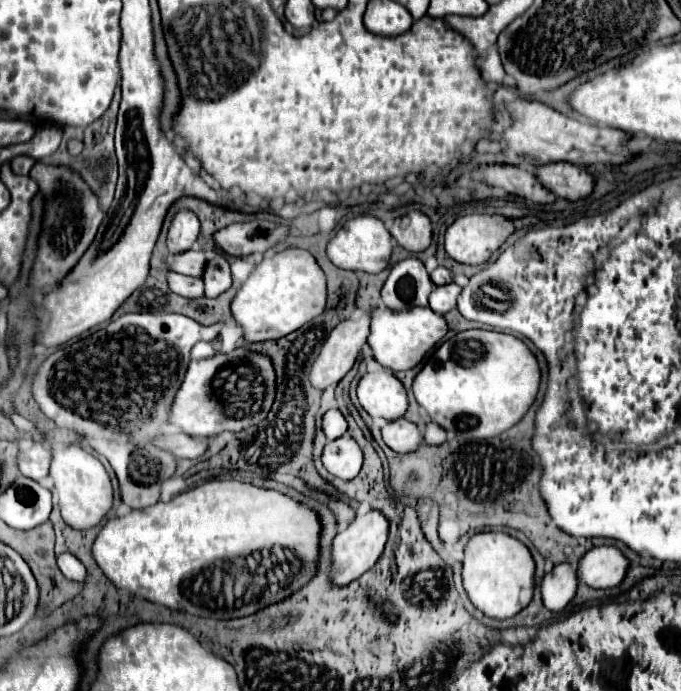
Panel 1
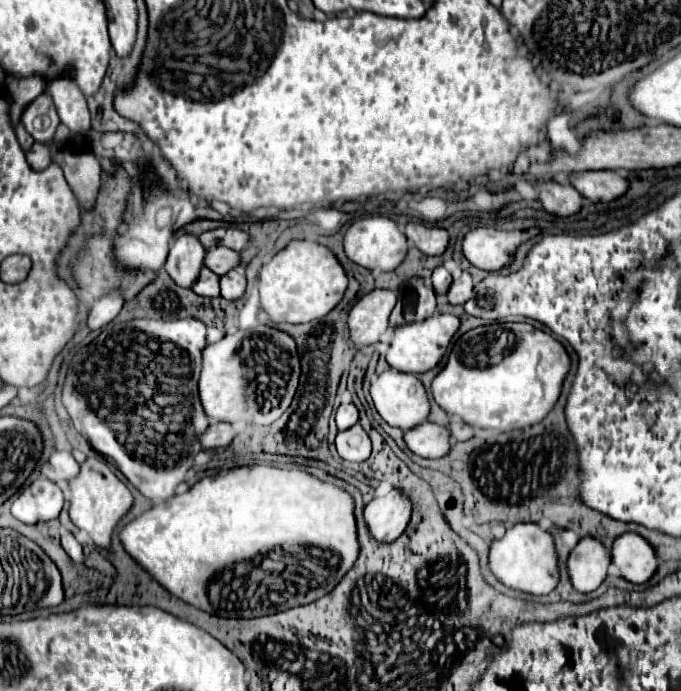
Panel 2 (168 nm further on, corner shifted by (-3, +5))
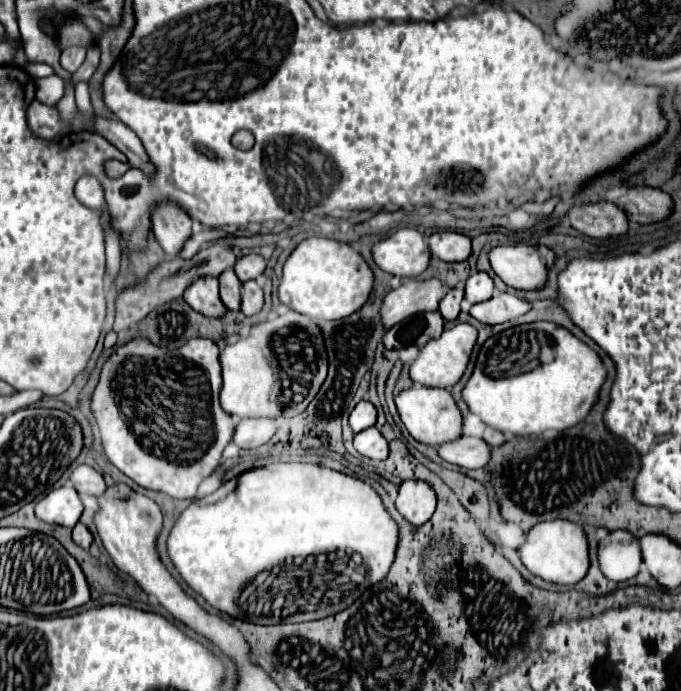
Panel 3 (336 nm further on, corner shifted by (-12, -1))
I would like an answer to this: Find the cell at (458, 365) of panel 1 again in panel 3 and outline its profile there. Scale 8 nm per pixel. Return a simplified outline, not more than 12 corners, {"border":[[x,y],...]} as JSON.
{"border":[[534,321],[492,335],[462,395],[514,435],[584,421],[600,355]]}

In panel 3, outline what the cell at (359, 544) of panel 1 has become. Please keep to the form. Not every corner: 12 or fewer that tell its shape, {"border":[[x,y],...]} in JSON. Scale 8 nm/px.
{"border":[[422,479],[400,485],[396,507],[412,525],[436,509],[436,493]]}

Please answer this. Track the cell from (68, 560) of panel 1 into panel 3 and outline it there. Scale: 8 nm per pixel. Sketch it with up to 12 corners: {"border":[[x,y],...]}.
{"border":[[76,523],[72,537],[80,547],[88,549],[94,541],[84,523]]}

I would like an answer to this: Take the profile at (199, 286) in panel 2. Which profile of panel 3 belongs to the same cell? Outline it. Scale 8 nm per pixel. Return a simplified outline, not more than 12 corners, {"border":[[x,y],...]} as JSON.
{"border":[[234,269],[220,277],[220,297],[230,311],[240,311],[242,283]]}

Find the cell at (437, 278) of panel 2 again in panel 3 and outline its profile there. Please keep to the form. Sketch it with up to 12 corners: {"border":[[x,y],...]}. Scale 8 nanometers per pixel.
{"border":[[450,289],[440,303],[440,315],[454,321],[464,291]]}

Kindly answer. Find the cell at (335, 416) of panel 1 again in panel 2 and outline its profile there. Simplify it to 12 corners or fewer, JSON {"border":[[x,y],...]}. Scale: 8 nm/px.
{"border":[[341,403],[335,415],[337,429],[353,427],[359,411],[353,403]]}

